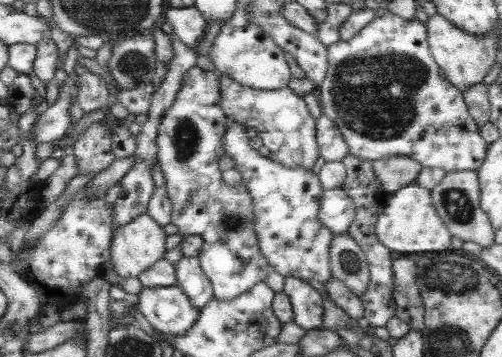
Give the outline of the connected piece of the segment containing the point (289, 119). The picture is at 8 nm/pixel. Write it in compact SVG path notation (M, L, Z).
M223 73L221 78L222 108L233 121L252 126L261 138L265 148L269 148L269 157L273 162L285 166L285 168L305 168L313 171L315 164L322 159L319 156L319 147L316 139L316 119L309 114L307 105L302 96L297 95L288 86L279 90L267 90L249 87L239 84L239 81L231 79Z

